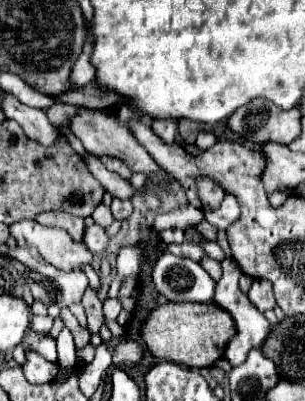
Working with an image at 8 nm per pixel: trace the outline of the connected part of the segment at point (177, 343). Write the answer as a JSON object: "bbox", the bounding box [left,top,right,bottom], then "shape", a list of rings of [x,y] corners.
{"bbox":[142,304,236,368],"shape":[[[166,304],[156,308],[146,324],[142,326],[142,336],[148,344],[148,350],[160,358],[176,364],[186,364],[188,368],[210,368],[216,360],[224,356],[228,342],[236,336],[236,324],[232,316],[218,308],[216,304]]]}

